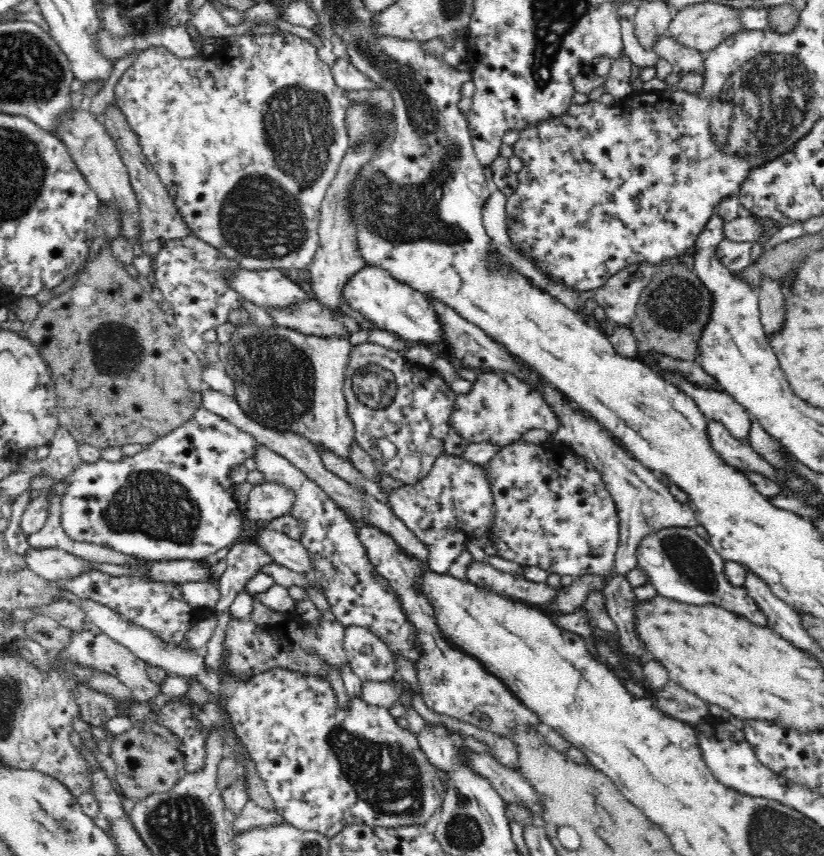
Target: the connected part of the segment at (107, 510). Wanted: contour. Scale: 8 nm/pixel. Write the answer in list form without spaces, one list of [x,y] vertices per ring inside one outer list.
[[[202,407],[195,412],[194,418],[184,424],[184,426],[180,426],[178,430],[174,430],[174,432],[168,434],[168,436],[164,436],[164,438],[155,440],[150,446],[145,446],[145,450],[136,454],[134,457],[126,458],[126,460],[122,460],[122,463],[108,463],[103,459],[100,459],[95,464],[86,463],[84,466],[80,466],[73,475],[66,477],[65,479],[69,482],[67,495],[64,495],[60,502],[61,526],[63,527],[64,533],[73,542],[100,545],[104,548],[144,560],[154,560],[155,562],[179,560],[200,561],[206,556],[218,552],[220,548],[226,548],[226,546],[234,544],[245,534],[247,521],[243,515],[242,506],[234,498],[232,493],[234,484],[228,476],[230,476],[230,470],[232,468],[242,466],[248,458],[254,457],[254,444],[256,444],[256,440],[250,434],[239,430],[228,420]]]

